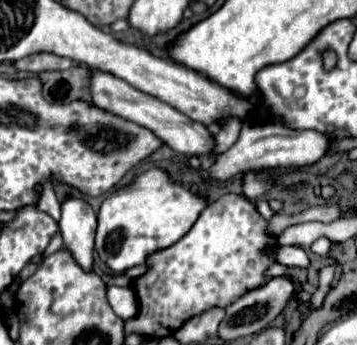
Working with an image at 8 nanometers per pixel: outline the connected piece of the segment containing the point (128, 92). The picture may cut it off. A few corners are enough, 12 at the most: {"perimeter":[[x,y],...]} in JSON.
{"perimeter":[[94,71],[96,107],[150,129],[176,153],[214,157],[208,127]]}

